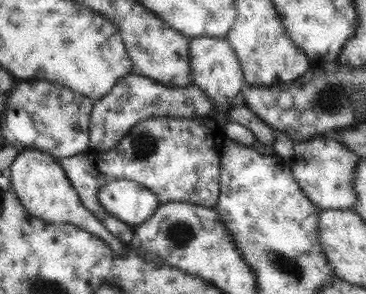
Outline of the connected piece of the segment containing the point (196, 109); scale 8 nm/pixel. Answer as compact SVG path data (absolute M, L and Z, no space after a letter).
M131 72L119 79L117 84L100 99L93 102L90 114L88 147L98 154L115 148L117 143L139 124L140 120L165 115L178 118L212 117L216 114L214 102L193 84L185 88L167 88L147 76Z

